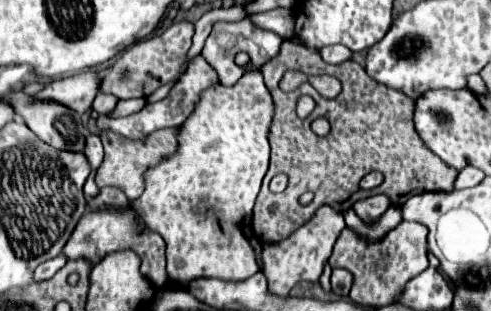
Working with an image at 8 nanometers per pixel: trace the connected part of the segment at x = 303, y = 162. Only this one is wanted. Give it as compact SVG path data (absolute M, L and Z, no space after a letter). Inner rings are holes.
M285 40L277 58L261 66L261 74L275 100L275 118L269 136L271 164L263 178L263 186L253 208L253 232L257 240L279 242L287 238L305 220L309 220L321 204L331 204L337 212L345 212L357 200L375 194L385 194L391 198L393 204L401 206L415 192L423 194L437 190L453 190L457 170L449 170L449 166L445 166L431 150L425 150L425 146L417 142L417 134L413 134L413 122L409 122L409 114L413 114L413 100L393 88L373 82L373 78L369 78L357 62L347 60L343 64L333 66L323 62L323 58L313 50ZM287 68L297 68L305 74L335 76L343 84L343 90L337 98L323 98L309 82L305 82L293 92L283 92L279 88L279 80ZM301 94L309 94L315 100L313 112L303 120L295 112L295 104ZM317 116L327 116L331 120L331 132L323 138L309 130L311 120L315 120ZM373 170L381 172L385 180L381 186L373 188L371 192L365 192L359 188L359 182L365 174ZM279 172L289 176L289 186L283 194L273 194L269 190L269 182ZM303 192L315 194L315 200L309 206L299 204L299 196ZM273 204L277 206L275 212L269 210L269 206Z

